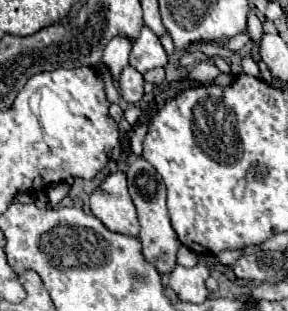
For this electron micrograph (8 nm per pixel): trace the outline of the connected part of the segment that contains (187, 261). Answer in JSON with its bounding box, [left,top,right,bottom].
[178,247,196,267]

